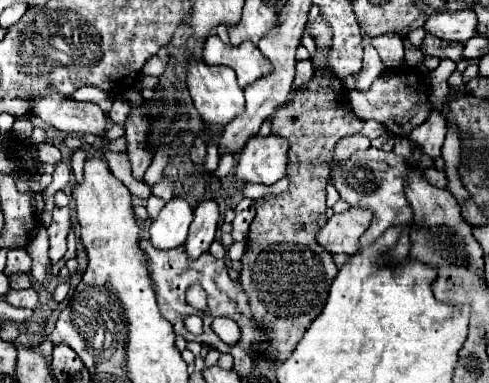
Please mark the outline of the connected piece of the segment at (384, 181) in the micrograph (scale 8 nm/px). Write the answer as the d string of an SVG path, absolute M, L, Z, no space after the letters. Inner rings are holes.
M375 148L355 152L351 158L339 162L337 170L331 174L331 184L337 188L341 200L345 200L357 208L369 208L373 212L373 222L361 236L361 248L375 242L387 228L403 226L403 244L399 244L395 248L393 256L389 256L393 260L407 258L409 248L411 248L409 246L411 244L409 242L409 224L413 222L413 212L411 212L411 204L407 202L405 192L403 192L405 178L407 178L405 160L393 152L379 152Z

